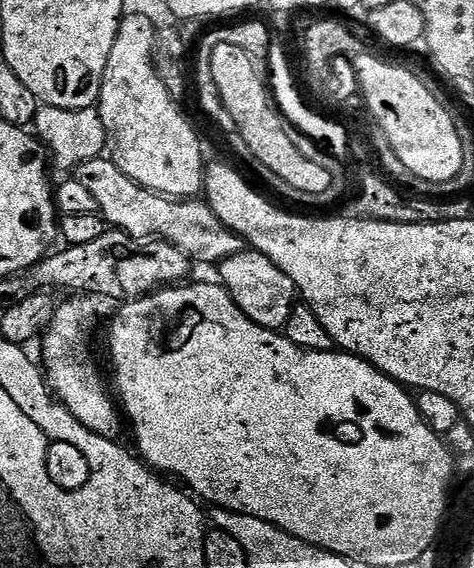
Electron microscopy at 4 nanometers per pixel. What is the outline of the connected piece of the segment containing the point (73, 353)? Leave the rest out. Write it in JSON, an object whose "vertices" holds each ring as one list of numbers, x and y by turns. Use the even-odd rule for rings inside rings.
{"vertices":[[84,296,70,298,72,299,69,302,61,301,57,305,54,316,42,335,45,358,45,362,42,362,42,370,47,377,52,394,86,426,89,433,119,439,120,422,122,426,121,407,110,389,109,379,108,382,104,379,99,364,88,362,92,358,91,352,88,351,88,345,92,342,91,330,96,326,92,306,88,303,91,301]]}

